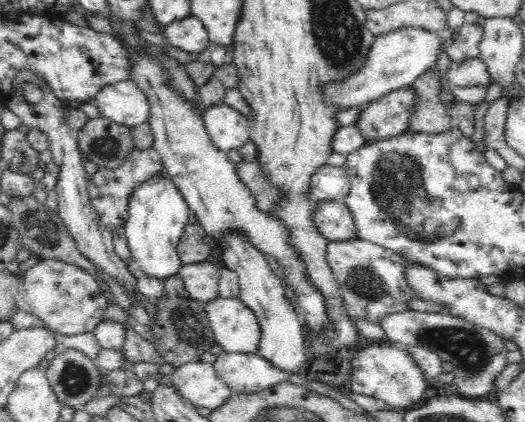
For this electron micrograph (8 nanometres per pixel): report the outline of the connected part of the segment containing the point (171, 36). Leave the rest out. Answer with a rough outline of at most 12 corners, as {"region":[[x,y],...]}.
{"region":[[195,16],[165,26],[163,34],[185,52],[201,54],[211,42]]}

